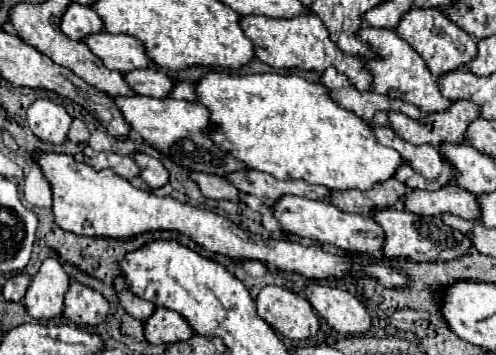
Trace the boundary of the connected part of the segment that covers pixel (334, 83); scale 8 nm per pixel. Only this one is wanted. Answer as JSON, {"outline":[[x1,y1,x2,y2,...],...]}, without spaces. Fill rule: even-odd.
{"outline":[[330,67,322,73,322,83,330,89,330,93,338,105,354,111,364,121,370,121,376,111,392,111,392,109,406,113,412,119,422,117,422,111,416,105,408,105,406,101,400,101,400,99,392,101,390,97,374,93,374,91,358,91,350,83,350,79,344,73,338,73,334,67]]}

